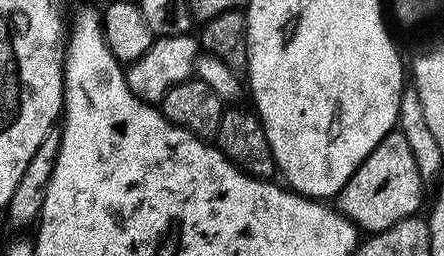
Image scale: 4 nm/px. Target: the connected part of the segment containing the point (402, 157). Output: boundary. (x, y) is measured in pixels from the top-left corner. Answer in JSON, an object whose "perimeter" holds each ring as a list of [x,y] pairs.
{"perimeter":[[[393,130],[381,138],[381,142],[377,142],[365,162],[361,162],[349,182],[345,182],[337,197],[337,211],[364,233],[384,232],[420,211],[418,208],[423,204],[423,188],[425,181],[417,170],[417,161],[413,158],[413,150],[405,134]]]}

